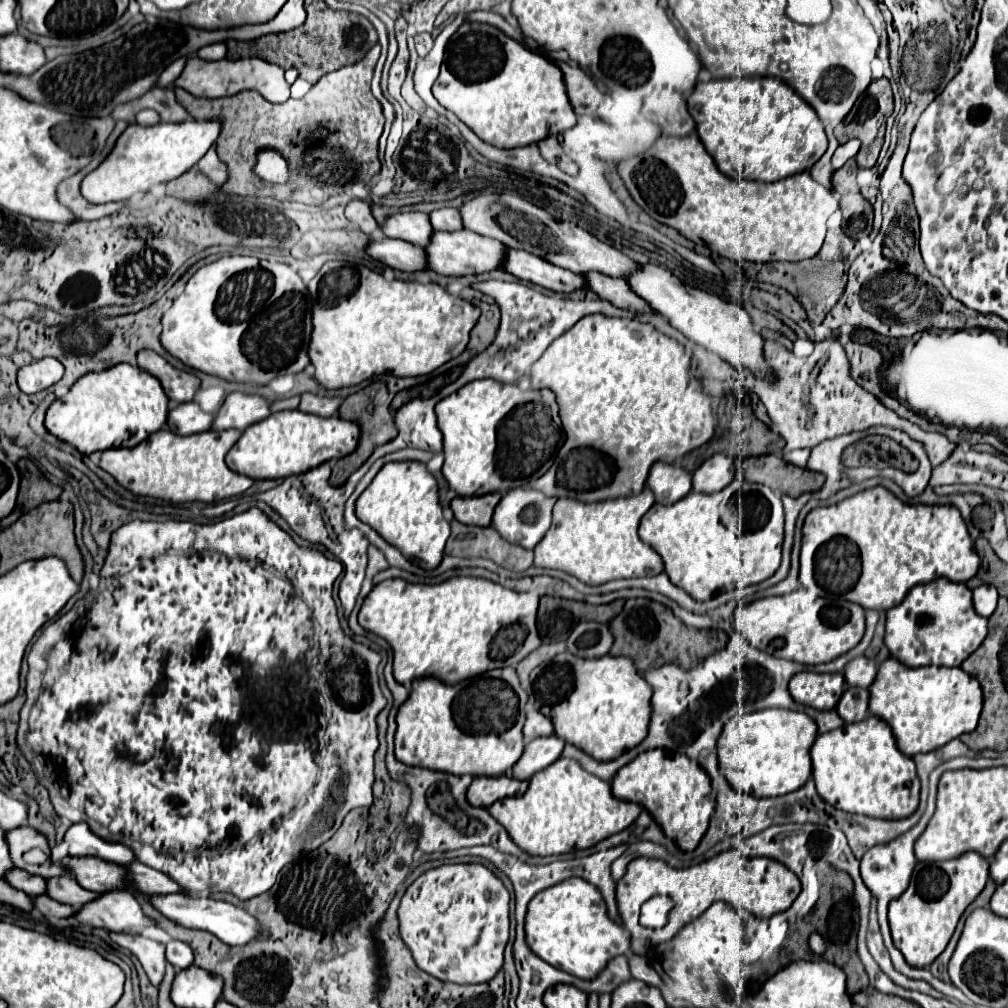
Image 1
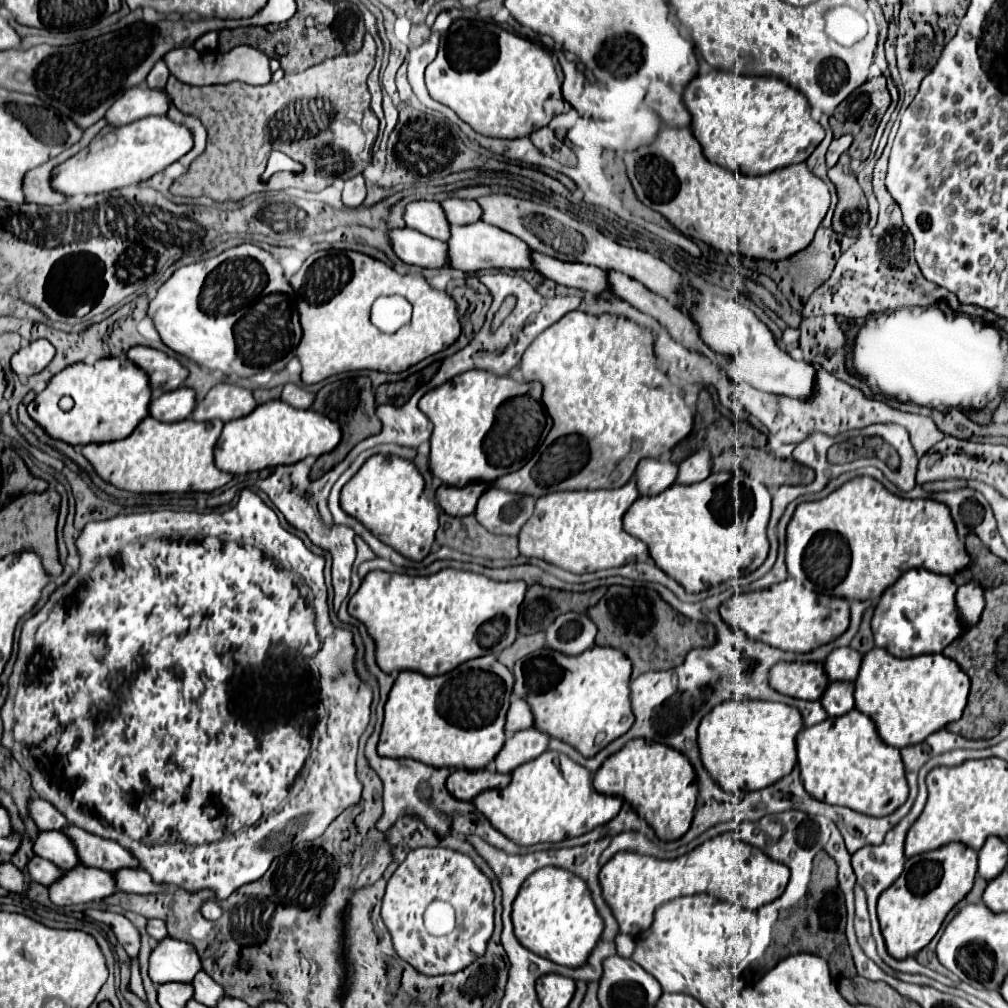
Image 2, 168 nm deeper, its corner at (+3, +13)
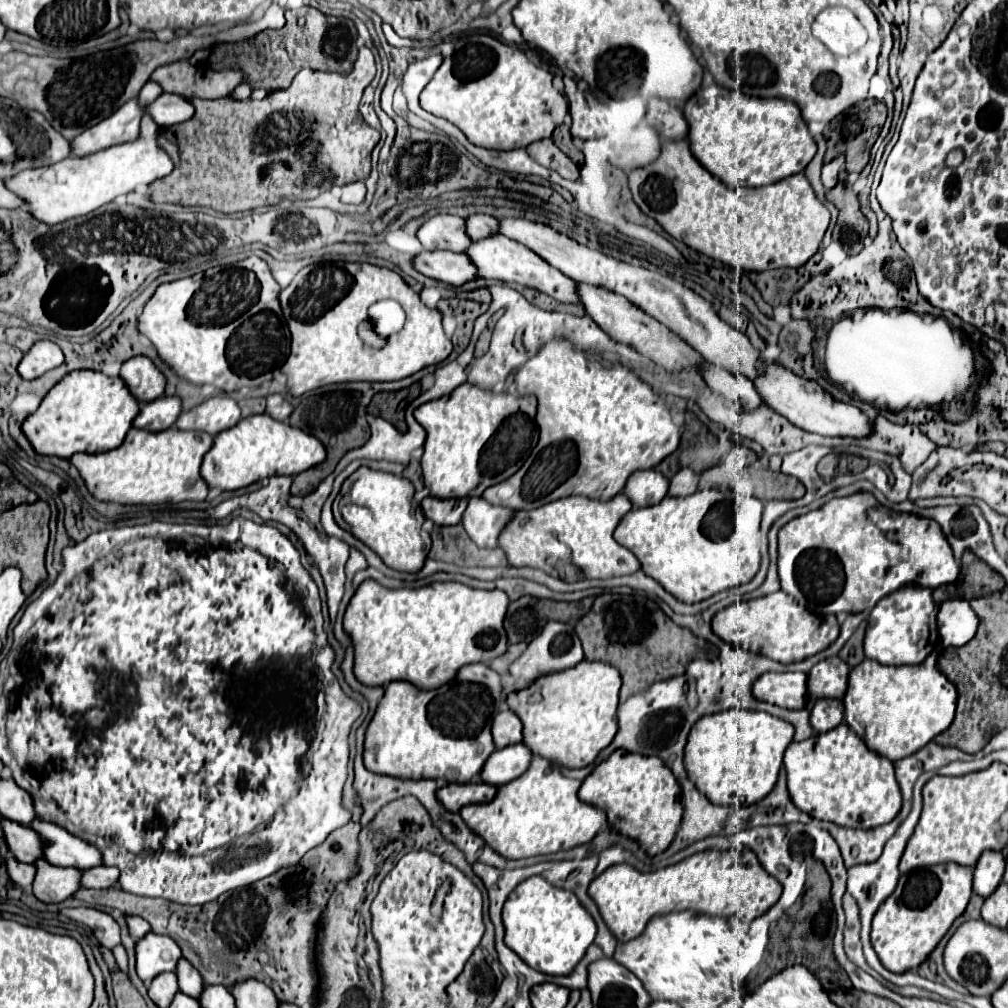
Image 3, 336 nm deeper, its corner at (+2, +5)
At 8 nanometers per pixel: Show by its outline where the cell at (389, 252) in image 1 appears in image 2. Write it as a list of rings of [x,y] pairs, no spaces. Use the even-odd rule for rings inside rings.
[[[410,227],[388,231],[390,247],[408,265],[416,267],[444,267],[448,263],[448,245],[444,241],[426,237]]]

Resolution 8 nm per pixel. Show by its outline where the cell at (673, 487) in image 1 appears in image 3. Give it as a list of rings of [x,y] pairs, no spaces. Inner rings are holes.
[[[649,469],[649,471],[635,471],[627,479],[623,493],[633,503],[635,509],[641,509],[657,505],[667,495],[667,489],[669,481],[661,473]]]

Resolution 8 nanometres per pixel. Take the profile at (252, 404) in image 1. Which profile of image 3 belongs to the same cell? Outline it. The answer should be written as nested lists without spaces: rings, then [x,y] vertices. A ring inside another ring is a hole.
[[[211,397],[205,403],[197,405],[195,409],[181,413],[173,427],[205,431],[215,437],[223,429],[233,427],[239,419],[241,411],[237,401],[233,401],[231,397]]]

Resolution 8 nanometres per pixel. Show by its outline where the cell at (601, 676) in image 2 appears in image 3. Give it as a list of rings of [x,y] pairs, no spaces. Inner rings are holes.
[[[581,661],[571,669],[543,675],[531,687],[507,695],[507,705],[511,711],[515,711],[515,715],[519,715],[523,723],[523,743],[531,747],[533,755],[541,755],[551,763],[559,763],[569,769],[579,769],[593,763],[597,753],[605,749],[617,733],[615,711],[619,701],[619,687],[621,675],[613,665],[601,661]]]

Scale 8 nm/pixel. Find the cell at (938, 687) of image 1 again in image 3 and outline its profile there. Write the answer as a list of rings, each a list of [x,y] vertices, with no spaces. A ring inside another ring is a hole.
[[[931,653],[923,665],[887,667],[863,659],[849,673],[847,693],[843,697],[843,723],[853,729],[863,743],[891,761],[905,759],[925,747],[935,735],[943,733],[957,707],[957,689],[937,669],[937,653]]]

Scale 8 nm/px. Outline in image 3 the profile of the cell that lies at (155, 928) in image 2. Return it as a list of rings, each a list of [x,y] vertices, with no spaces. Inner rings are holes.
[[[125,915],[125,921],[127,921],[127,927],[129,927],[129,935],[133,939],[141,939],[145,933],[151,931],[149,923],[145,919],[139,919],[137,915],[129,915],[129,917]]]

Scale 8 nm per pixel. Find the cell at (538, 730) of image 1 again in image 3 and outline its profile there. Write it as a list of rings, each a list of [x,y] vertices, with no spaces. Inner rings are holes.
[[[505,709],[505,711],[499,711],[493,719],[493,727],[491,727],[491,733],[493,733],[493,739],[495,739],[495,747],[497,749],[503,749],[507,745],[515,745],[515,743],[521,743],[523,741],[523,725],[519,721],[519,717]]]

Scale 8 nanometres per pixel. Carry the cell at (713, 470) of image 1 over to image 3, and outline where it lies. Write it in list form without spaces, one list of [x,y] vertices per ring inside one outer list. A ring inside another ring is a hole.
[[[681,469],[669,483],[669,493],[671,497],[687,497],[691,493],[695,493],[697,489],[697,479],[695,479],[695,473],[691,469]]]

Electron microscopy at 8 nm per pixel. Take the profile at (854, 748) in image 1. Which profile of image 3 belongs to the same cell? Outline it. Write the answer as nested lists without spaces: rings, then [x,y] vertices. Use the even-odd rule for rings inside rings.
[[[845,723],[805,741],[793,741],[785,751],[783,767],[787,771],[787,791],[793,805],[819,821],[831,821],[851,829],[873,829],[893,821],[901,809],[901,791],[895,781],[893,763],[867,749],[865,743],[849,727],[845,727]]]

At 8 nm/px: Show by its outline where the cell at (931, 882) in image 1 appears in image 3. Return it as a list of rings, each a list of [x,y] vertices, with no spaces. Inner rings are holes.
[[[957,863],[933,865],[901,875],[897,889],[877,909],[871,923],[871,943],[883,967],[893,973],[917,969],[965,911],[973,893],[971,883],[973,869]]]

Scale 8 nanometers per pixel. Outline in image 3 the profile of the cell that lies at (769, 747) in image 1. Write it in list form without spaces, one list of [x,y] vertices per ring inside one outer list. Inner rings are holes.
[[[729,709],[701,717],[689,731],[685,767],[691,783],[715,805],[753,805],[771,793],[783,753],[793,741],[793,725],[761,711]]]

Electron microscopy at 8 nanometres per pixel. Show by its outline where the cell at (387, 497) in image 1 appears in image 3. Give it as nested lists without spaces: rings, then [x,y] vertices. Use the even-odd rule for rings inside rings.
[[[361,467],[345,479],[341,495],[333,503],[335,523],[339,523],[339,527],[345,531],[351,531],[359,541],[367,543],[371,551],[375,551],[383,563],[387,563],[387,567],[395,571],[417,573],[427,559],[431,537],[421,527],[425,517],[421,507],[417,507],[413,501],[413,493],[415,489],[409,479]],[[343,495],[349,495],[351,503],[341,503]]]

